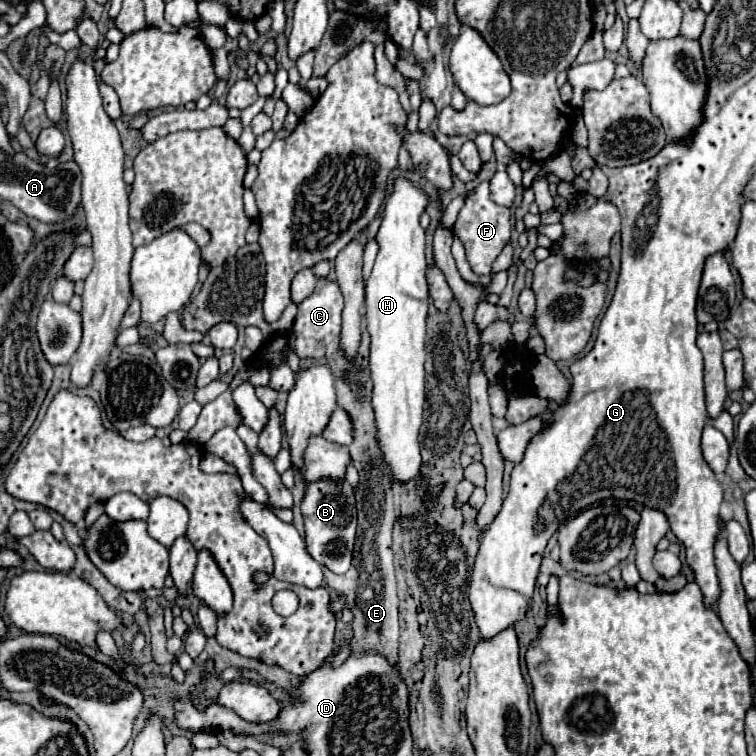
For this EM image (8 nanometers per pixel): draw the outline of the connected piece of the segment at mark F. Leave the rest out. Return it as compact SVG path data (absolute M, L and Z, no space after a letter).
M481 181L475 187L475 193L465 201L463 209L459 211L459 217L453 225L453 231L457 231L459 239L465 245L467 261L469 261L473 273L475 275L489 275L493 261L499 257L501 249L505 247L505 243L511 237L511 213L507 211L507 207L493 203L493 199L489 195L489 183Z

